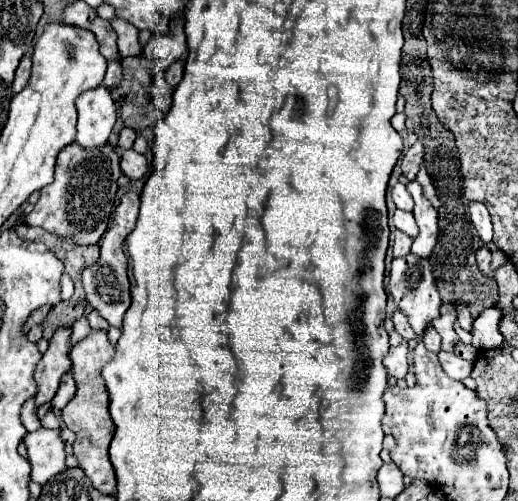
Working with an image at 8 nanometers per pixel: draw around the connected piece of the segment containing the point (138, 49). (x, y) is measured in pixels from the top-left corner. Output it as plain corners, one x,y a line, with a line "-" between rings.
115,18
111,22
111,26
115,28
117,32
117,46
119,46
119,54
125,58
125,56
139,56
143,52
143,46
139,44
139,38
137,38
137,28
125,20
119,20

